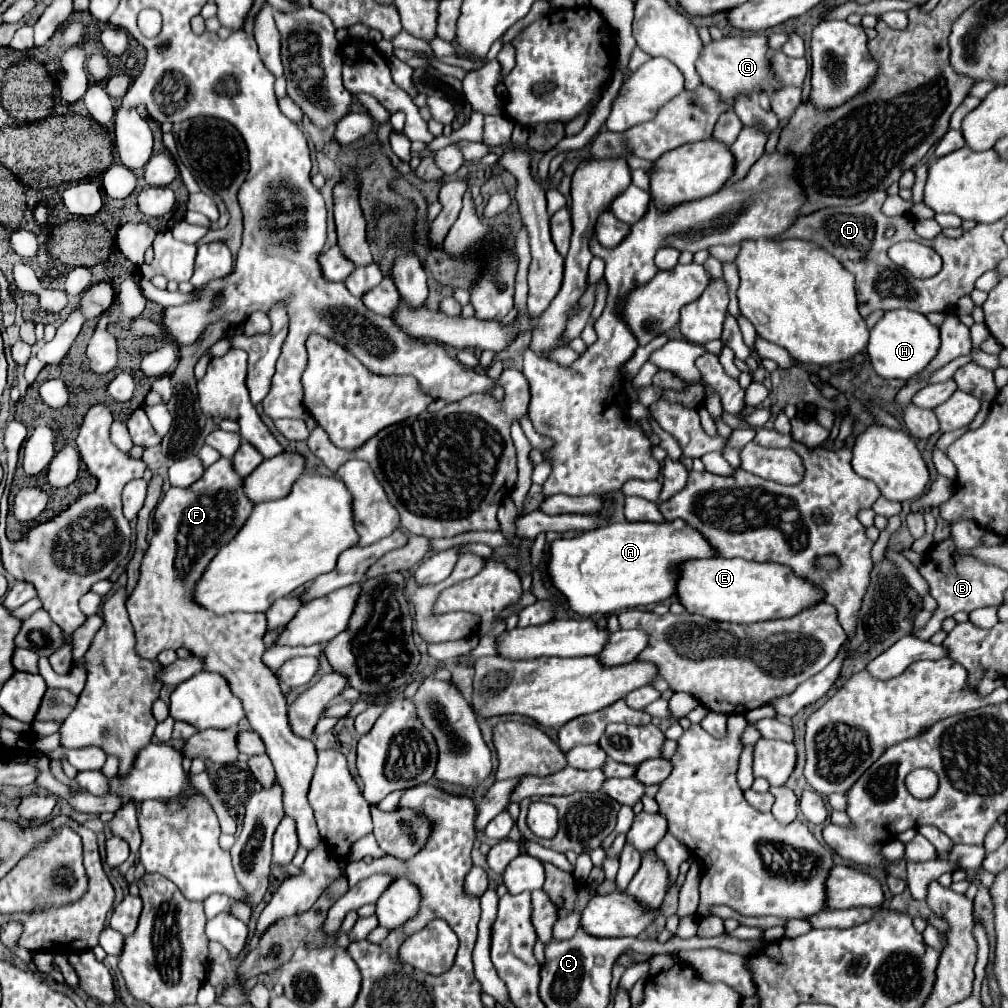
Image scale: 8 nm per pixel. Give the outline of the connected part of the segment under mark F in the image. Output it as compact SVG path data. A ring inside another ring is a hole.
M221 458L213 466L209 466L205 470L205 474L193 486L189 486L189 488L169 488L165 492L165 496L161 498L161 502L157 504L155 512L153 512L153 522L155 522L153 538L149 542L145 556L143 556L135 590L131 592L131 596L127 600L127 612L129 612L129 620L133 624L135 638L137 638L135 652L141 658L155 662L157 654L163 652L163 650L187 648L193 656L203 660L203 670L217 672L217 674L225 676L231 692L243 704L245 718L249 720L251 730L261 736L261 740L265 744L265 754L273 762L273 768L277 772L277 780L283 788L285 814L291 816L297 822L299 844L305 846L307 850L311 850L322 841L319 832L317 832L313 810L307 802L307 790L309 790L309 782L311 782L311 776L313 776L313 770L315 770L315 764L317 764L317 752L315 752L315 746L313 746L311 740L299 738L289 728L285 696L279 688L277 678L271 674L271 670L261 660L263 652L267 650L265 644L263 644L263 632L265 632L265 626L267 626L265 614L235 612L235 614L227 614L227 616L213 616L211 612L199 608L193 602L193 596L191 596L195 582L201 578L201 572L207 568L207 564L217 554L217 550L221 546L225 546L239 532L239 528L249 518L251 510L253 510L253 504L243 494L243 480L235 474L231 460L227 460L227 458Z

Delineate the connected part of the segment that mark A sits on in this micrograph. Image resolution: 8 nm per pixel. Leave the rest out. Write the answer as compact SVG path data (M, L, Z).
M683 520L663 522L663 524L613 522L597 530L581 532L571 540L565 538L553 540L547 556L547 574L551 584L565 596L569 610L575 612L577 616L611 614L617 610L629 610L629 608L663 602L665 598L675 594L677 576L671 572L671 566L691 558L709 558L709 556L715 556L713 550L709 548L709 542L699 532L693 532L693 528L689 528Z

